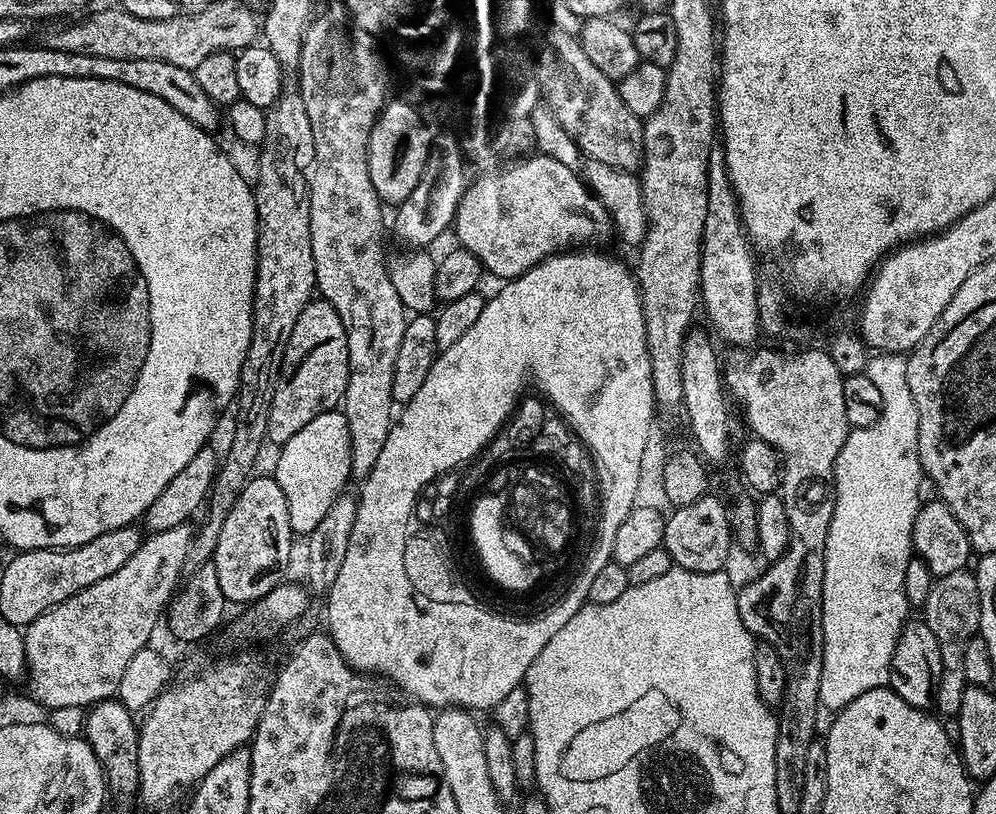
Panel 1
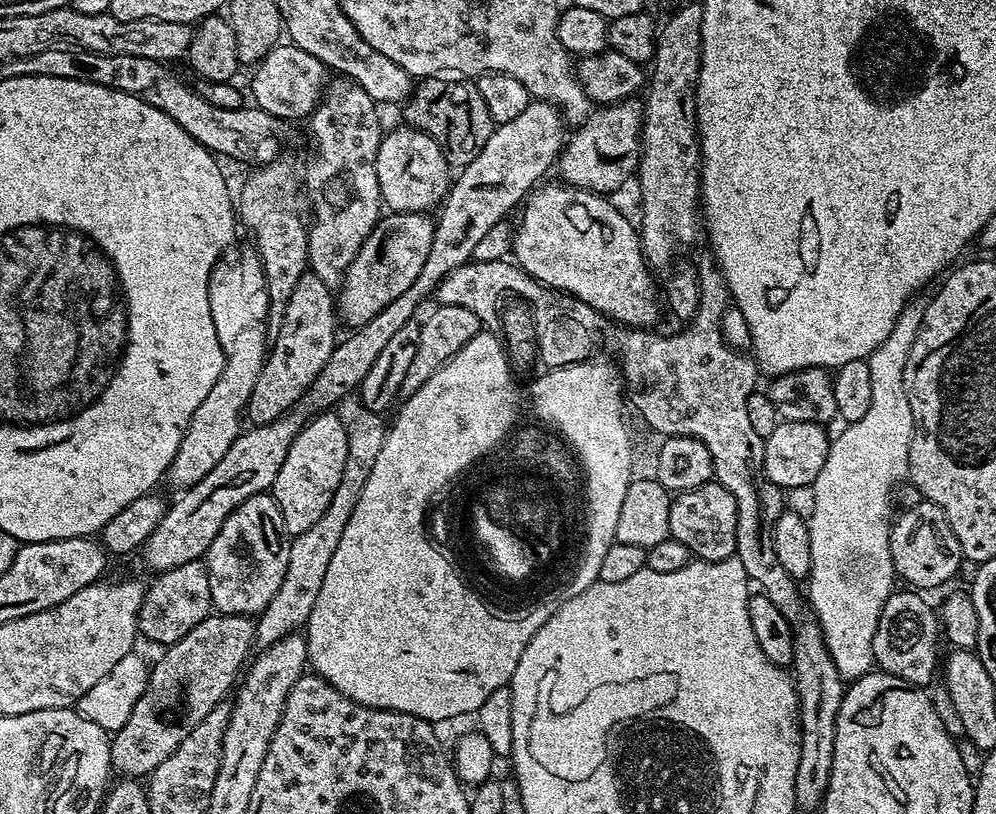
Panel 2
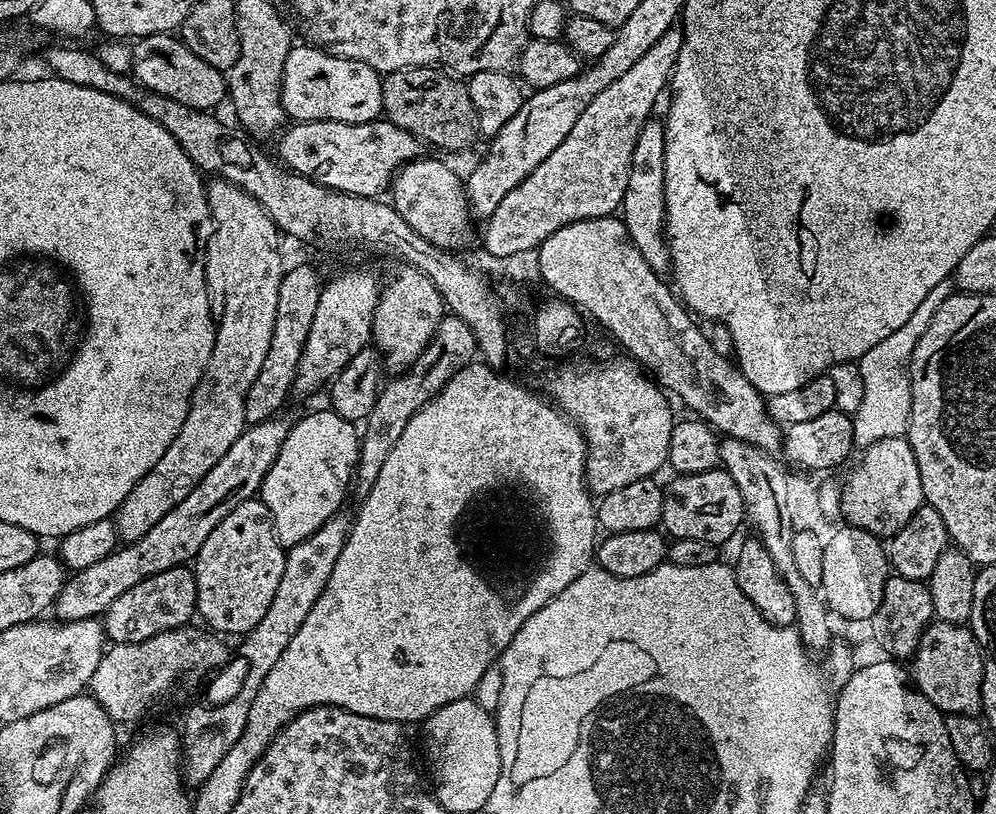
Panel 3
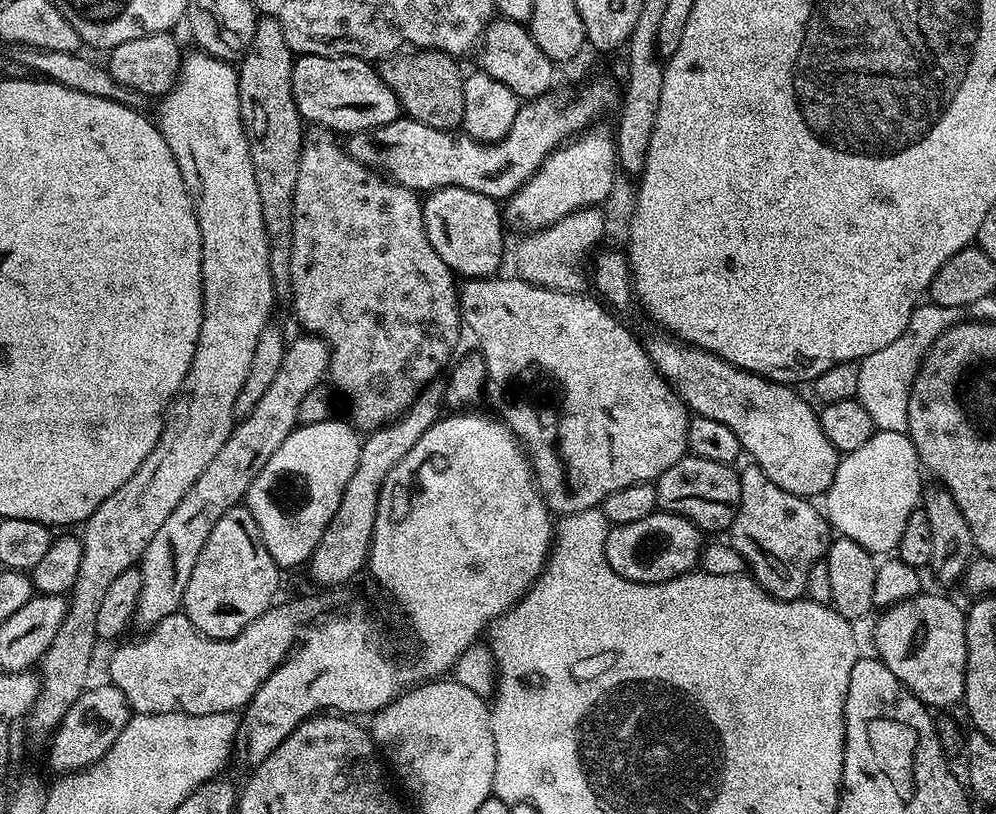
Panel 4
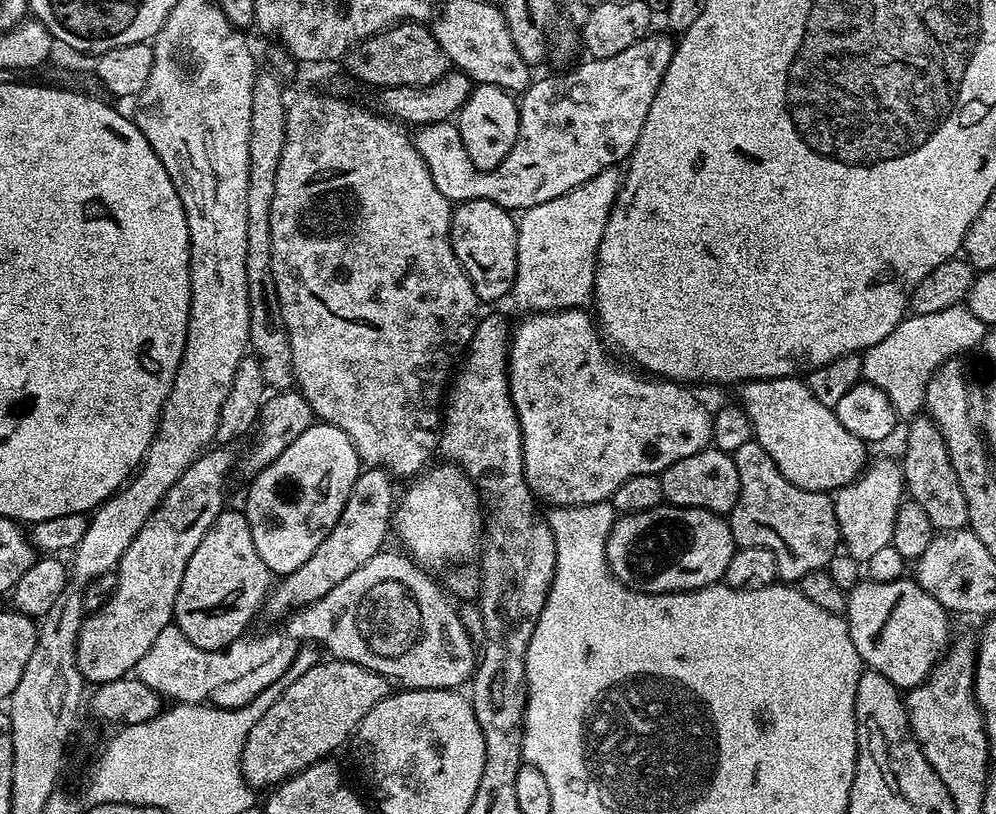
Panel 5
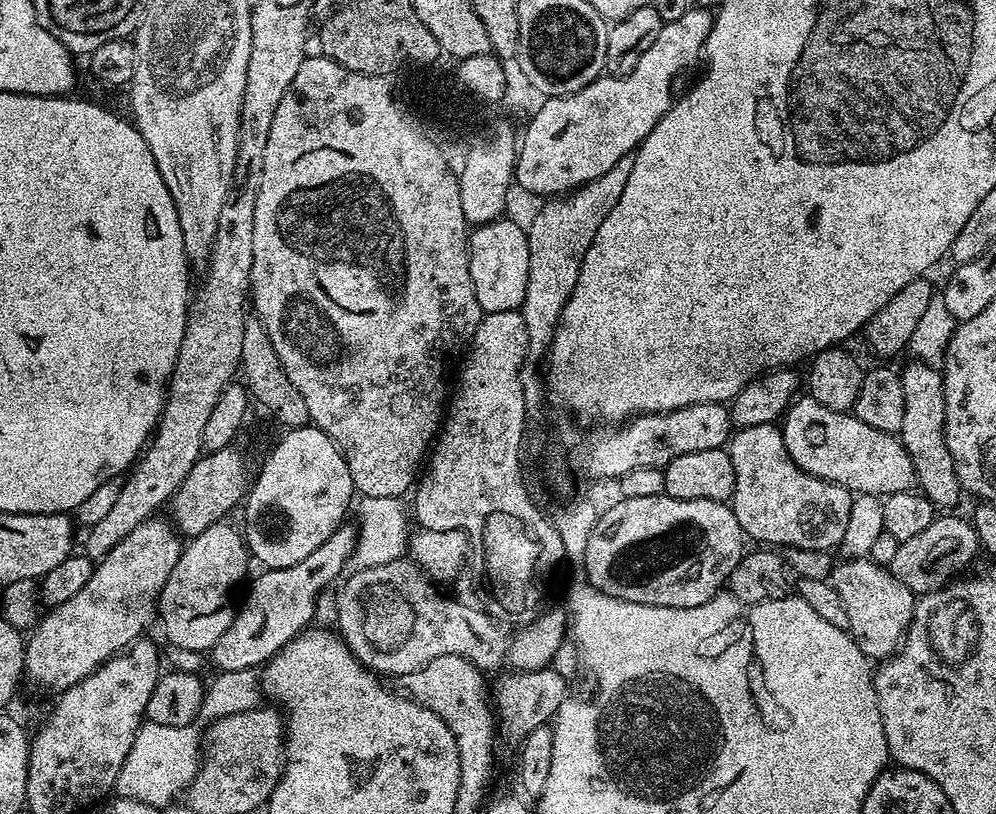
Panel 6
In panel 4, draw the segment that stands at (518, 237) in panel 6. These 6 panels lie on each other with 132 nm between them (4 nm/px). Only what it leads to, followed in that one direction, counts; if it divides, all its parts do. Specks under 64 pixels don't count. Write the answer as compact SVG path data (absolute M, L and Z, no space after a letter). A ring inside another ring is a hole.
M436 188L423 197L424 225L430 246L460 278L483 280L497 275L504 260L504 232L502 208L486 194L465 188Z

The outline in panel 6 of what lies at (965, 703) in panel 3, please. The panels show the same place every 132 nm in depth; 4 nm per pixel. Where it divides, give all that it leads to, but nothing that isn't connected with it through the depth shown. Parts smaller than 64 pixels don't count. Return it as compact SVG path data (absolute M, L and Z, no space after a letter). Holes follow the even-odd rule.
M841 559L832 569L830 582L834 590L838 590L838 598L842 598L842 606L846 606L846 618L848 619L847 632L852 640L873 662L883 662L899 649L904 634L912 621L912 612L916 608L917 597L898 578L892 576L891 571L883 564L875 564L873 560Z

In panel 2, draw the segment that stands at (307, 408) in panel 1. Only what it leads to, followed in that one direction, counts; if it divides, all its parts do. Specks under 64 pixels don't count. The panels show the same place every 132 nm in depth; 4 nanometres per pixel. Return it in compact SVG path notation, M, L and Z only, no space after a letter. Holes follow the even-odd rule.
M306 274L294 286L294 294L290 296L290 302L283 305L284 317L280 320L280 333L275 333L270 344L268 358L264 362L262 374L258 374L258 382L254 382L254 390L248 399L246 416L253 425L270 424L275 420L281 420L285 414L299 405L300 399L308 393L308 388L322 374L326 362L332 357L338 343L336 336L336 324L338 325L338 304L334 299L333 289L322 282L322 278Z

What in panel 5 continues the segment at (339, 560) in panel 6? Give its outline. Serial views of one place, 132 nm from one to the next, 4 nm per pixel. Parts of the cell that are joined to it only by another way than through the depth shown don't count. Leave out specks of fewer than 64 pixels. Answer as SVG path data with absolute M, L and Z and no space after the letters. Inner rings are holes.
M365 467L360 477L354 482L350 490L350 498L346 498L346 506L342 510L342 518L326 534L322 546L314 550L314 554L298 570L283 577L269 591L266 599L266 612L272 616L284 618L293 610L304 608L318 598L326 598L338 582L350 578L358 566L366 566L370 558L374 558L385 547L384 539L388 536L388 526L394 522L394 492L392 496L393 477L389 476L383 468Z

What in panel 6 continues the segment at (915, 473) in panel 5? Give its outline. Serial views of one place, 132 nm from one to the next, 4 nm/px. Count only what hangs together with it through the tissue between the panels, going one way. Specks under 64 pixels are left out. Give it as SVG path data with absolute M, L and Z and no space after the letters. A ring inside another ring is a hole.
M912 362L908 369L900 372L902 394L906 398L906 410L902 417L900 441L904 444L906 454L910 454L910 462L914 462L916 483L925 498L940 510L952 510L962 497L962 489L958 482L958 474L954 470L954 458L950 458L950 446L946 446L946 394L944 393L944 373L939 367L923 362Z

